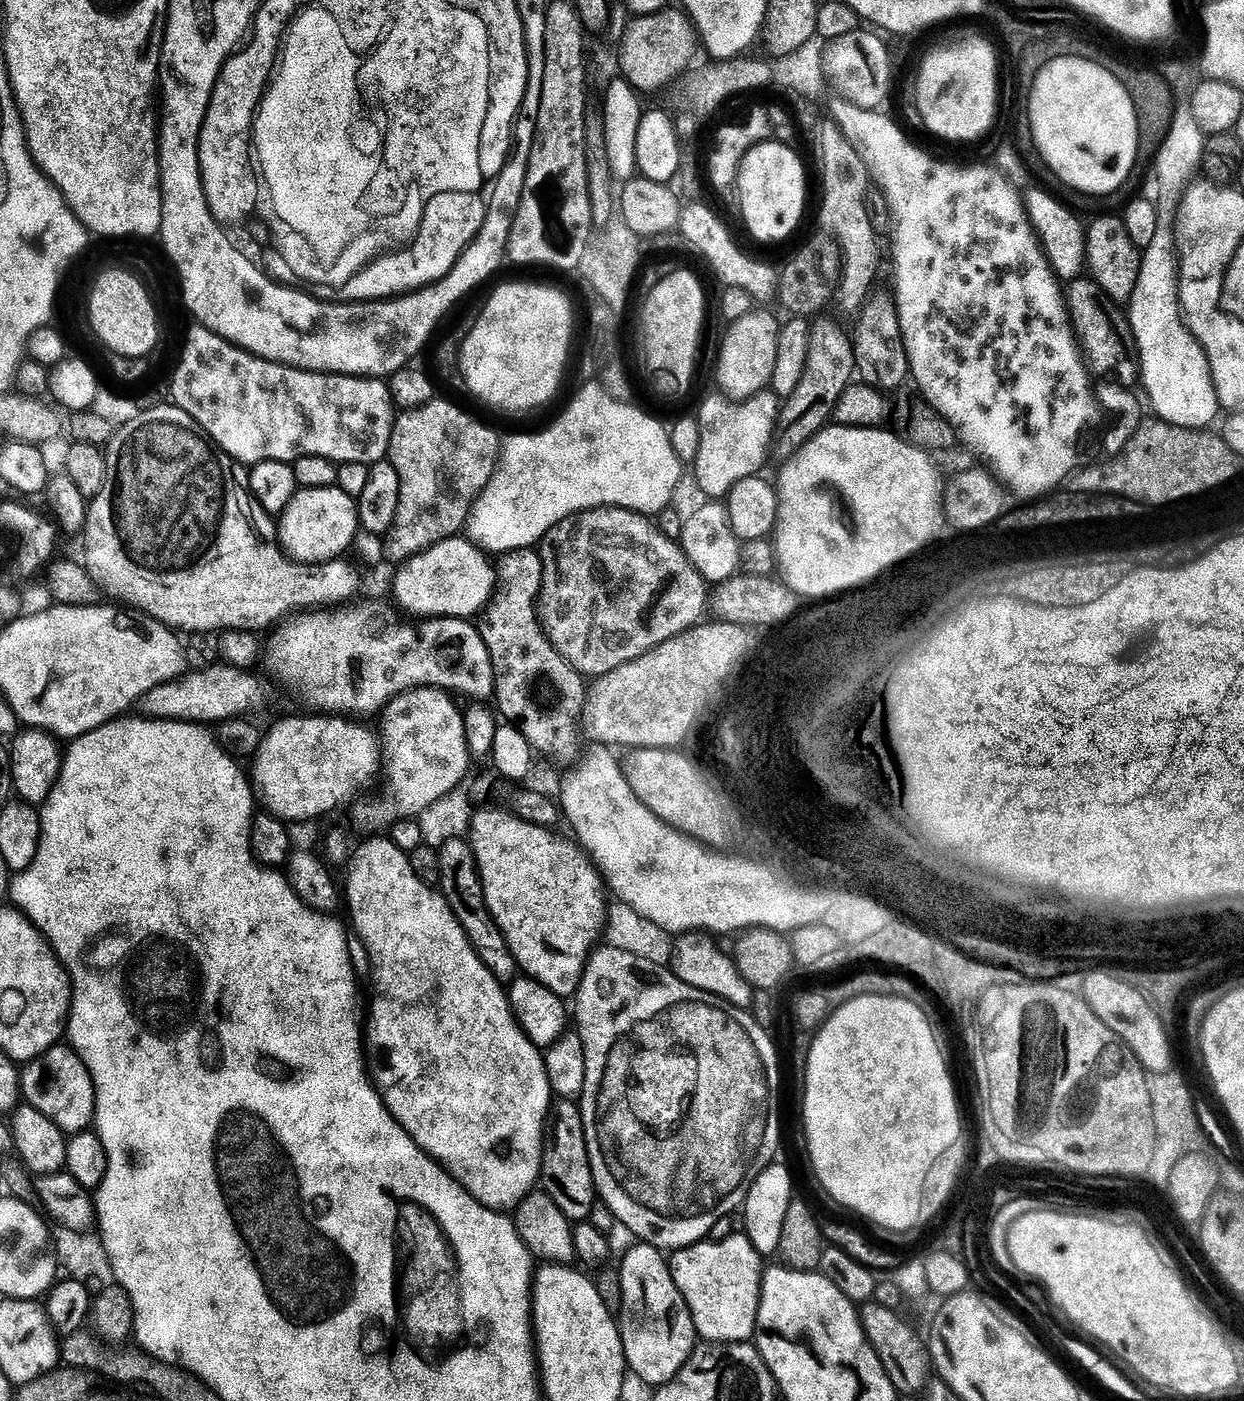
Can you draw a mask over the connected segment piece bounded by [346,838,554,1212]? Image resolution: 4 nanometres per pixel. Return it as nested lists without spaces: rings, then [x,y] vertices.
[[[384,838],[384,840],[368,840],[360,849],[357,847],[355,851],[351,853],[351,859],[346,865],[346,873],[348,872],[348,896],[346,892],[346,906],[348,902],[348,912],[352,915],[352,924],[356,927],[357,934],[360,935],[361,942],[359,943],[362,945],[364,951],[368,953],[368,960],[371,964],[370,982],[372,982],[372,1009],[370,1009],[369,1012],[367,1009],[366,1012],[366,1048],[369,1053],[376,1052],[376,1060],[380,1064],[371,1065],[370,1075],[375,1083],[376,1089],[379,1090],[380,1096],[384,1100],[385,1106],[390,1110],[390,1114],[394,1119],[405,1128],[410,1134],[410,1138],[414,1138],[416,1145],[428,1156],[433,1156],[433,1158],[440,1163],[440,1167],[443,1168],[444,1171],[449,1172],[449,1174],[475,1198],[478,1204],[492,1208],[495,1212],[515,1210],[520,1207],[520,1204],[523,1203],[528,1196],[532,1195],[534,1189],[539,1185],[536,1183],[539,1182],[540,1176],[542,1180],[542,1173],[544,1172],[546,1129],[549,1127],[550,1113],[554,1108],[554,1093],[552,1091],[552,1083],[548,1077],[548,1071],[544,1065],[544,1052],[536,1047],[536,1043],[532,1041],[531,1038],[525,1034],[523,1028],[520,1027],[520,1021],[517,1020],[515,1012],[512,1011],[512,1001],[509,993],[506,991],[505,985],[504,988],[500,985],[501,977],[485,964],[483,955],[478,951],[476,945],[472,943],[471,936],[469,936],[468,932],[460,925],[460,920],[456,917],[452,905],[448,903],[447,896],[444,895],[443,891],[437,890],[435,887],[432,889],[431,886],[416,873],[415,866],[408,860],[411,860],[409,853],[401,850],[390,838]]]

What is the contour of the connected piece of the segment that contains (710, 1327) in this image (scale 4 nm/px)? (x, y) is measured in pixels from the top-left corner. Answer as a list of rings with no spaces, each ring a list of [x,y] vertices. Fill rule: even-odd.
[[[744,1234],[728,1236],[717,1244],[701,1242],[689,1248],[677,1248],[671,1253],[672,1277],[694,1318],[697,1337],[709,1344],[738,1344],[748,1342],[757,1335],[760,1314],[760,1291],[764,1286],[765,1257],[756,1252],[755,1246]]]

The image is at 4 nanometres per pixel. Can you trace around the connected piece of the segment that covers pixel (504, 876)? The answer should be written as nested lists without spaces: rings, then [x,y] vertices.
[[[477,811],[471,820],[470,843],[472,851],[476,855],[477,867],[480,869],[480,880],[484,884],[484,903],[487,904],[492,919],[496,921],[496,927],[503,932],[515,963],[519,967],[521,964],[528,971],[525,973],[531,979],[537,980],[539,984],[546,985],[554,994],[558,994],[562,998],[575,997],[580,990],[580,980],[584,976],[584,969],[587,968],[588,961],[592,959],[594,949],[601,943],[602,933],[610,920],[610,905],[608,906],[608,900],[604,897],[604,892],[606,893],[605,877],[602,875],[601,869],[594,863],[591,855],[575,839],[567,840],[566,837],[559,836],[556,830],[551,827],[534,825],[520,819],[515,814],[505,812]]]

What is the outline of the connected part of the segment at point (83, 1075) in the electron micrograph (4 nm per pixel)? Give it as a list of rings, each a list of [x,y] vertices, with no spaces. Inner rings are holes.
[[[68,1046],[51,1048],[37,1060],[31,1061],[27,1068],[22,1076],[22,1096],[29,1105],[38,1106],[40,1112],[53,1120],[65,1134],[79,1134],[93,1127],[96,1087],[87,1066],[75,1050]]]

